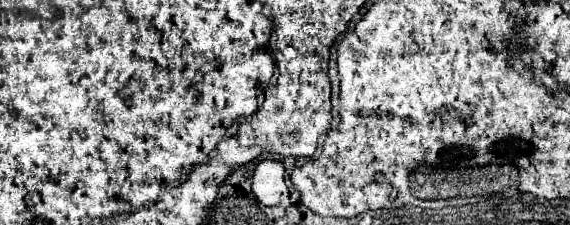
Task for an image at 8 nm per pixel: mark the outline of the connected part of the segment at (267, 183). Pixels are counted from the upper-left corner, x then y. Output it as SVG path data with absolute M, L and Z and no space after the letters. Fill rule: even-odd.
M278 159L258 161L252 177L252 193L262 205L282 205L290 199L284 181L284 165Z

